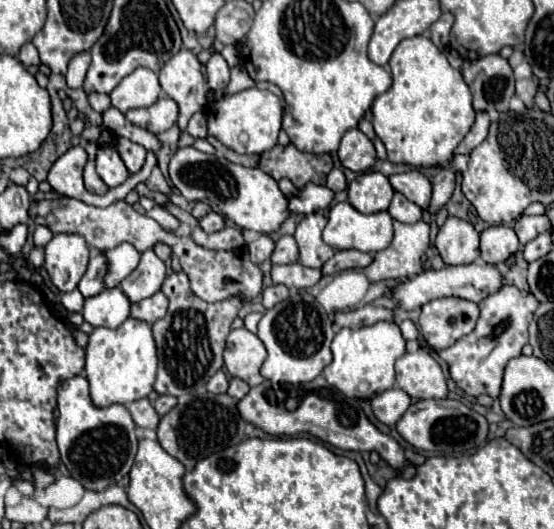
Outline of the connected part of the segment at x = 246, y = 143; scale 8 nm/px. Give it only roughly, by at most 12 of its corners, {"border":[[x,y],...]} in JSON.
{"border":[[249,88],[205,108],[209,134],[237,154],[277,144],[281,100]]}

